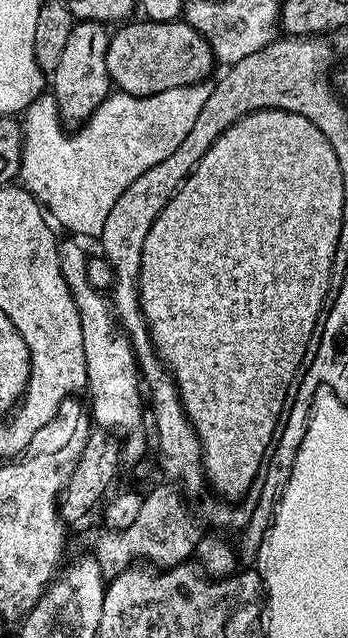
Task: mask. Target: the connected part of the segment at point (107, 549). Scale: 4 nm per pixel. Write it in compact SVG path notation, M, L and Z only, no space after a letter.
M163 483L150 489L148 493L143 493L137 518L129 527L117 532L104 530L101 536L93 538L90 554L98 562L105 577L117 576L137 562L162 569L173 568L195 557L202 525L193 515L193 509L184 499L181 489L171 483Z

